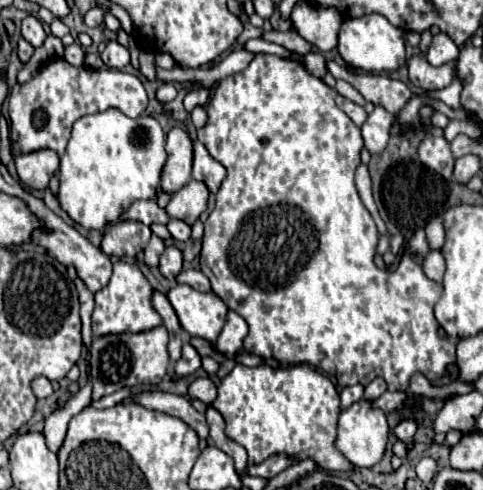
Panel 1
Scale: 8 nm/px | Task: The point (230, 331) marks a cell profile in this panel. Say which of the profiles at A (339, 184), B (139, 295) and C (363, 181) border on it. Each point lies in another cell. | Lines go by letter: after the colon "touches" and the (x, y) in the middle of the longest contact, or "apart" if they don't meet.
A: touches (245, 322)
B: apart
C: apart

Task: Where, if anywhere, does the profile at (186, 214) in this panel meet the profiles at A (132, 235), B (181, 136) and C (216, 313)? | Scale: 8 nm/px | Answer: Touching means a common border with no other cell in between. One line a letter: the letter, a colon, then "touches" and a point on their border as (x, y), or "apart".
A: apart
B: touches (181, 187)
C: apart

